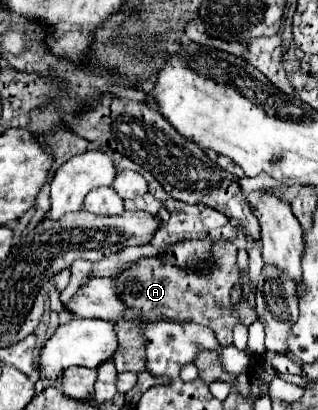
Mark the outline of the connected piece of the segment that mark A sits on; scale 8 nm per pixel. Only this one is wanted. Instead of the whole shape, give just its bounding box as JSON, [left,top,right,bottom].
[112,240,258,372]

